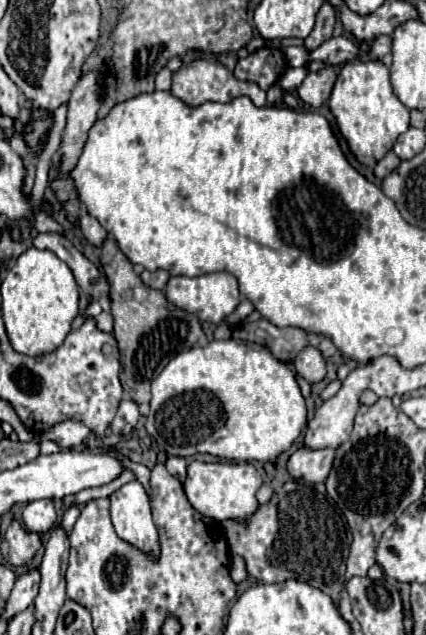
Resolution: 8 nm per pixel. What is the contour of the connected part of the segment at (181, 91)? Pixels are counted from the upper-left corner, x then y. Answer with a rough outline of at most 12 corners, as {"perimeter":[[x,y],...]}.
{"perimeter":[[193,60],[173,72],[171,94],[195,106],[265,90],[241,82],[217,60]]}

